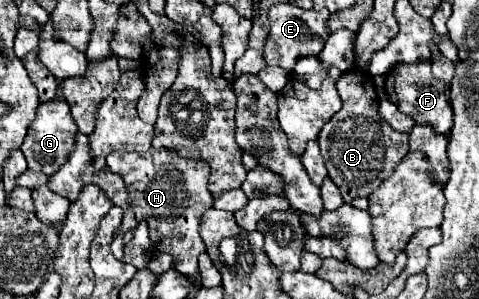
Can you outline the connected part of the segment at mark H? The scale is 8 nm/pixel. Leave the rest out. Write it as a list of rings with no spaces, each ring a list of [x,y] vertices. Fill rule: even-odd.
[[[148,149],[144,153],[114,151],[106,157],[110,171],[124,179],[130,207],[138,221],[146,221],[150,229],[150,241],[158,253],[172,255],[174,269],[186,277],[196,279],[198,255],[206,251],[204,241],[198,235],[200,219],[214,199],[208,191],[210,165],[194,159],[184,159],[168,149]]]

